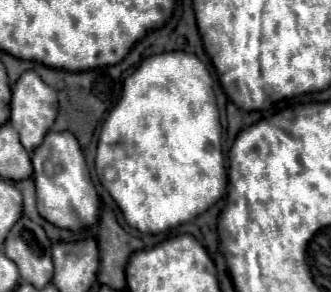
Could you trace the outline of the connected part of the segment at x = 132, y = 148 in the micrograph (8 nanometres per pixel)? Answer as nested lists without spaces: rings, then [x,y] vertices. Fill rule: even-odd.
[[[188,52],[156,54],[144,59],[136,72],[126,78],[120,101],[110,110],[102,126],[95,158],[100,184],[110,192],[110,196],[122,210],[124,220],[132,228],[146,234],[158,234],[168,228],[180,226],[206,212],[226,194],[227,173],[221,136],[222,126],[216,96],[206,66],[196,58],[196,54]]]

